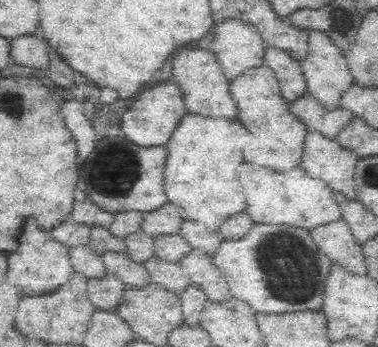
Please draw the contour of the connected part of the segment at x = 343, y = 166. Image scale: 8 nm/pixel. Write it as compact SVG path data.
M308 130L305 132L305 144L303 144L303 154L299 166L311 176L311 178L322 180L329 185L332 191L344 194L348 199L356 199L357 193L353 188L353 170L358 157L353 151L339 146L333 138L327 138L320 132Z

